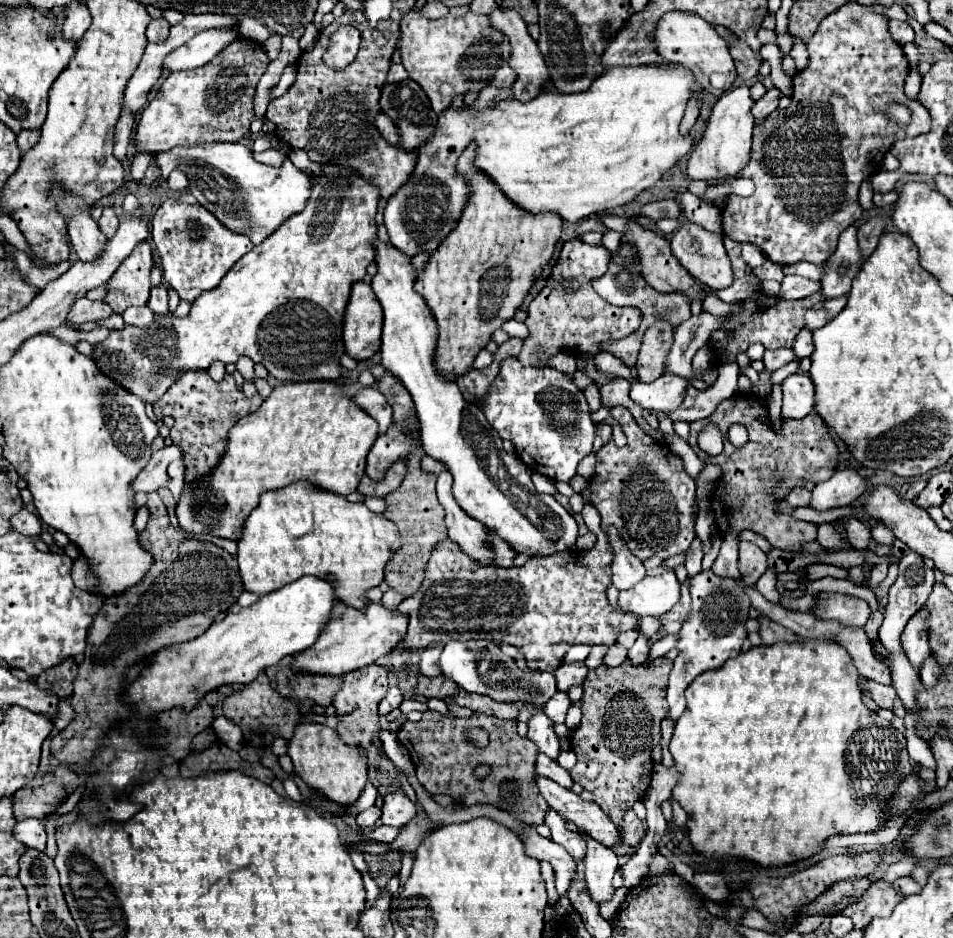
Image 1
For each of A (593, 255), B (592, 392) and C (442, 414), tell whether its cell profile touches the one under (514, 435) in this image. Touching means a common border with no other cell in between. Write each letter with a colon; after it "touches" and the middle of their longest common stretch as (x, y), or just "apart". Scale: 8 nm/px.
A: touches (526, 365)
B: touches (586, 401)
C: touches (490, 423)

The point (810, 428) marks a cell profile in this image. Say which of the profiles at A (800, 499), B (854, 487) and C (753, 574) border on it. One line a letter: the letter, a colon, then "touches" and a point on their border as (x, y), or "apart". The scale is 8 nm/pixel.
A: touches (790, 489)
B: touches (827, 478)
C: touches (737, 560)

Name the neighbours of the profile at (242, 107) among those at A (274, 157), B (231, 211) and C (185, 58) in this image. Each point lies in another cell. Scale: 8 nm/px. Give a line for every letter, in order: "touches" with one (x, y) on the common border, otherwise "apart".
A: apart
B: touches (196, 143)
C: touches (208, 61)

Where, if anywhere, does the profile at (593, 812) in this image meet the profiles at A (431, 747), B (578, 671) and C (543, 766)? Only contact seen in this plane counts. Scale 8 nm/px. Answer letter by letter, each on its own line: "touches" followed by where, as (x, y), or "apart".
A: touches (539, 792)
B: apart
C: touches (553, 780)

